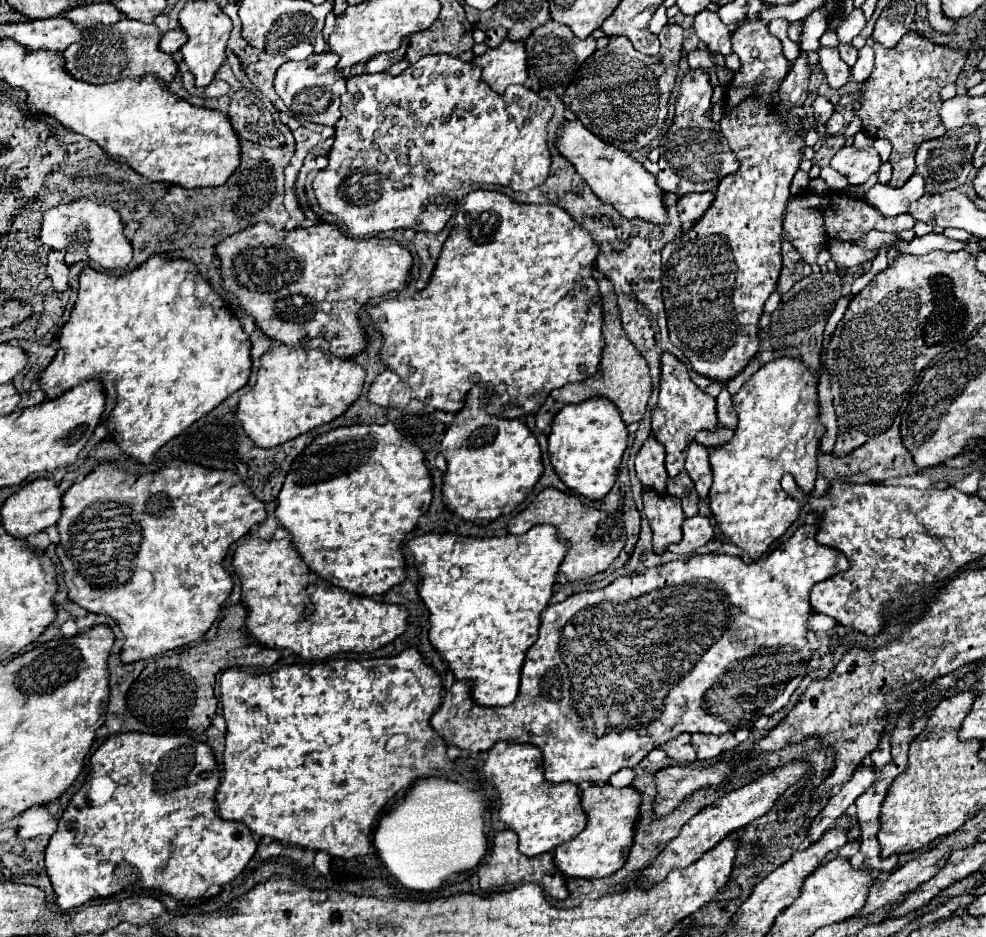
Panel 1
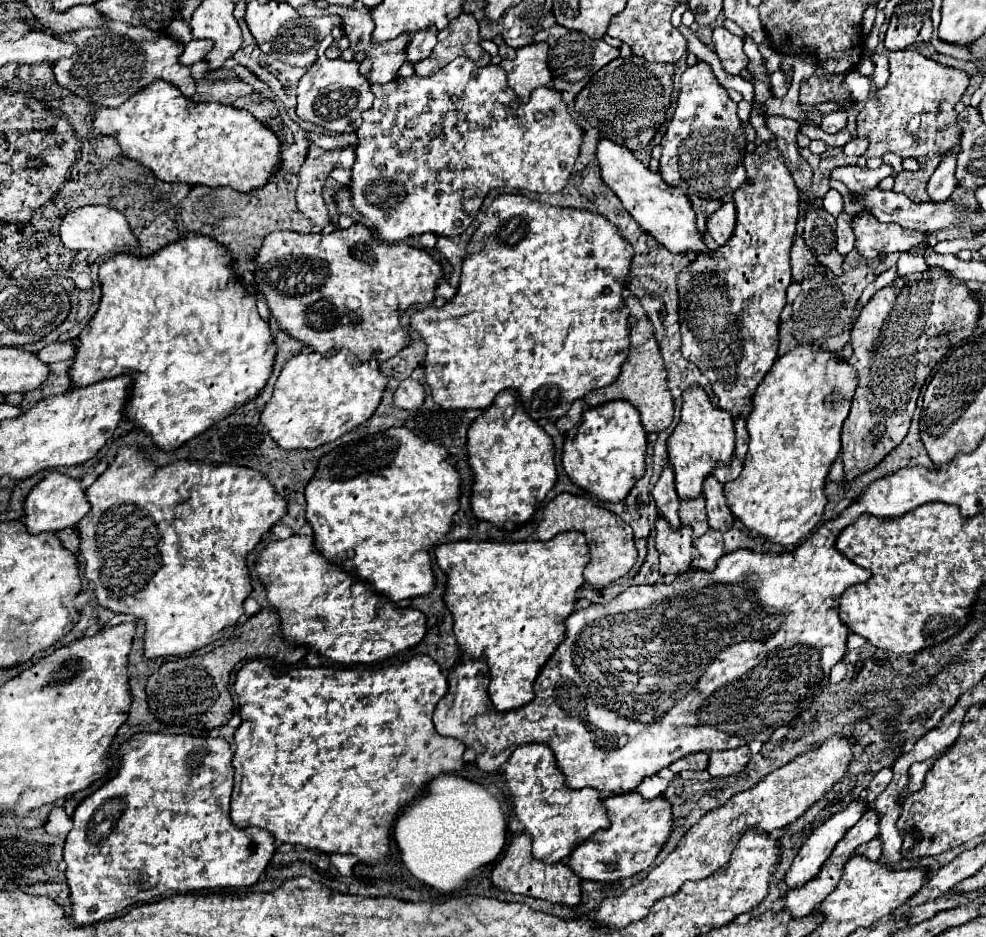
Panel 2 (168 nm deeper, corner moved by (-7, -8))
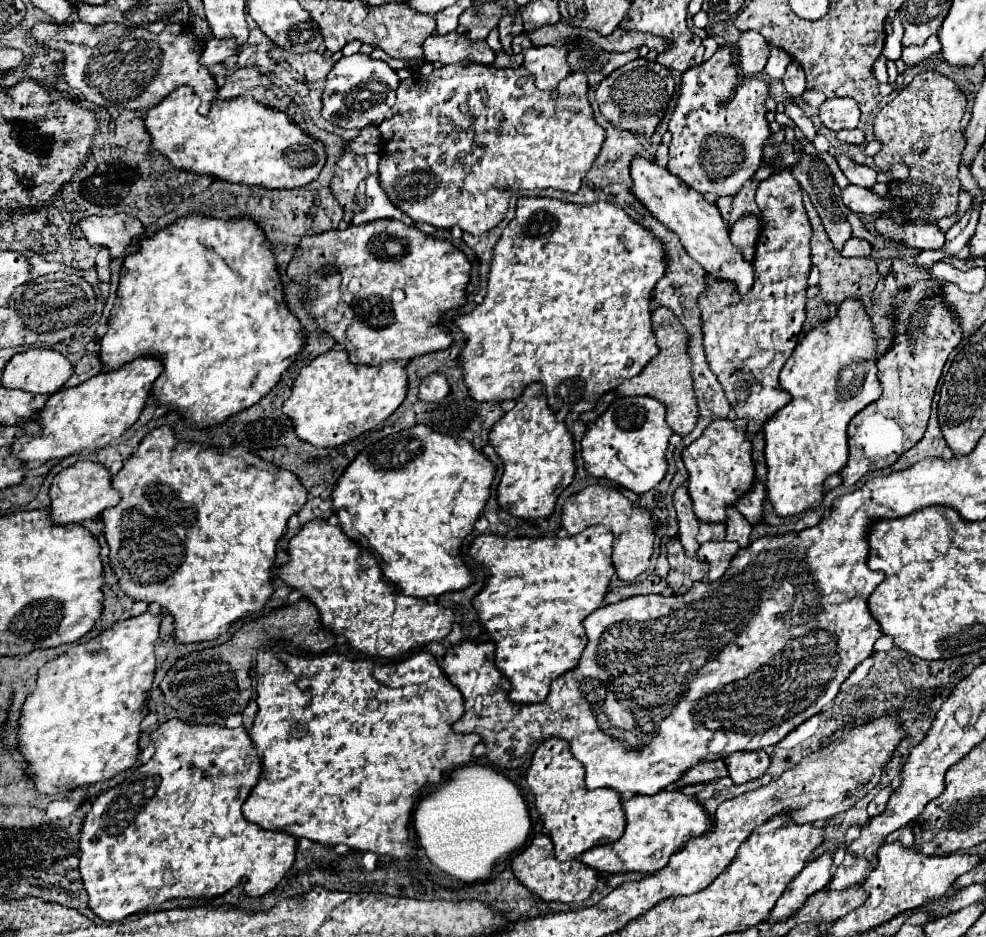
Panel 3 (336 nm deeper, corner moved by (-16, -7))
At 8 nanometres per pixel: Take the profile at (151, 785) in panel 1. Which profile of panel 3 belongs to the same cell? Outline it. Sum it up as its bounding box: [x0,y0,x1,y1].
[80,719,296,921]

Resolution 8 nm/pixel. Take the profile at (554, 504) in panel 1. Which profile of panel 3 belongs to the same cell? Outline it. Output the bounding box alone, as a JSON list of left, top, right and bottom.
[562,485,656,583]

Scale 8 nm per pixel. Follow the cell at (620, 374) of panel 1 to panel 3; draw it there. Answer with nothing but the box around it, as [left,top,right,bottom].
[616,307,698,435]

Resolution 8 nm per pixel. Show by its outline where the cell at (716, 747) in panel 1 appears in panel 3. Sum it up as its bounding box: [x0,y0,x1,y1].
[724,751,770,783]

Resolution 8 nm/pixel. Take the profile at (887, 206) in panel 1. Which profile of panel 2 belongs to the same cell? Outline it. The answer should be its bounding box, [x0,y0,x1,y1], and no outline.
[927,144,961,202]

